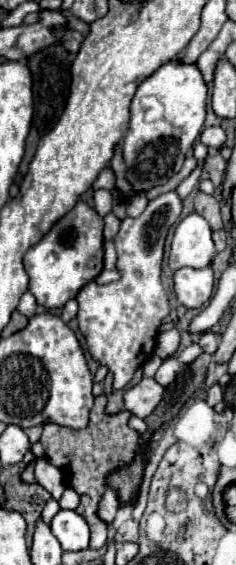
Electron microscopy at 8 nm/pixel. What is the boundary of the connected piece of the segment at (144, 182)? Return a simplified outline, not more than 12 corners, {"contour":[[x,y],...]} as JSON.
{"contour":[[197,64],[139,84],[123,138],[137,192],[179,172],[207,116]]}

